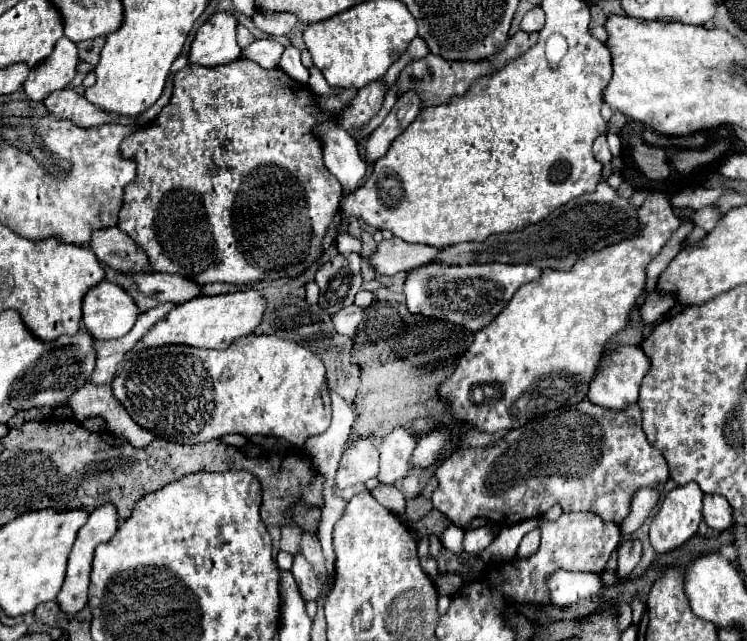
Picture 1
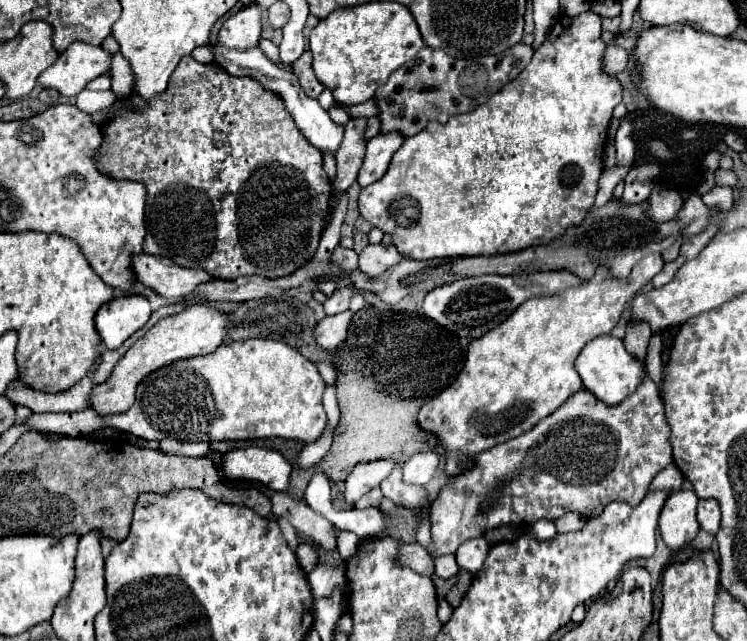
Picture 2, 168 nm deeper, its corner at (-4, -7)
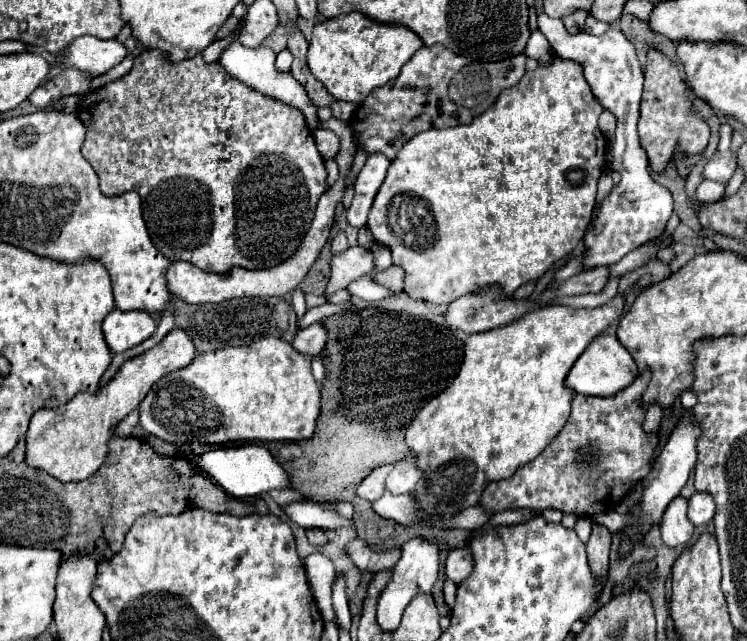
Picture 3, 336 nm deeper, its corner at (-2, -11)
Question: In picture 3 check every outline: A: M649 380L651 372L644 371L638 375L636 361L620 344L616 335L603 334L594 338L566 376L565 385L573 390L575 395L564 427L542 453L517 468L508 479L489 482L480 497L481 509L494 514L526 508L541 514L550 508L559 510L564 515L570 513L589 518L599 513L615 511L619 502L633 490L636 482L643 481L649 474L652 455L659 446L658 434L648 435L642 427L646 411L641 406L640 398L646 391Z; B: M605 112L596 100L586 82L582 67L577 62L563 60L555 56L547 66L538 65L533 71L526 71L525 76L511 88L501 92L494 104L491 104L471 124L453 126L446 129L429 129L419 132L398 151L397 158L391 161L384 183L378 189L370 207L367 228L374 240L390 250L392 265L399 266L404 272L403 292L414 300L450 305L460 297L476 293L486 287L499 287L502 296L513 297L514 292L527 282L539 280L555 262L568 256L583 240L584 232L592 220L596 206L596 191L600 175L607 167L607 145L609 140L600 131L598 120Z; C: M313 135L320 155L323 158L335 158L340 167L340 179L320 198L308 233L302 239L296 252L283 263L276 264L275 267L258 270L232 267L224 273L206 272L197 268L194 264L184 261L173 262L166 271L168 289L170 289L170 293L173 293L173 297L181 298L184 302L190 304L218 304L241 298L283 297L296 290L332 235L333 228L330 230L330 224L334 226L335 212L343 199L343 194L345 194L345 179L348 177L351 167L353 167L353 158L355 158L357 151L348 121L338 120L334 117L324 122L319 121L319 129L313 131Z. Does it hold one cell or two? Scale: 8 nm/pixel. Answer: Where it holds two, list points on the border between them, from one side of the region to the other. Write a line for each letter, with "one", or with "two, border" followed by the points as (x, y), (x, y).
A: two, border (637, 374), (632, 383), (613, 395), (575, 394)
B: one
C: two, border (319, 128), (328, 128), (338, 137), (339, 146), (335, 157)

